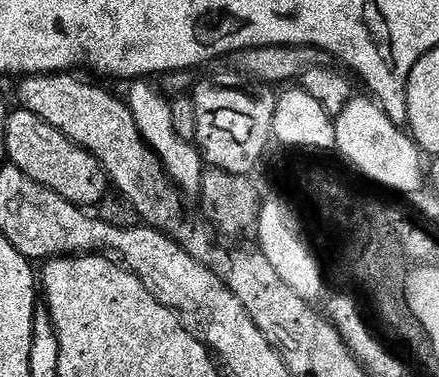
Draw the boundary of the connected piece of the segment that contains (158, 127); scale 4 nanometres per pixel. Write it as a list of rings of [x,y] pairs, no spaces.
[[[145,78],[132,81],[128,88],[127,103],[135,122],[139,126],[139,134],[143,134],[145,143],[159,157],[170,180],[182,193],[200,193],[203,157],[190,141],[179,138],[179,133],[175,130],[175,121],[171,118],[173,105],[170,97],[158,85],[157,89],[153,82]]]

